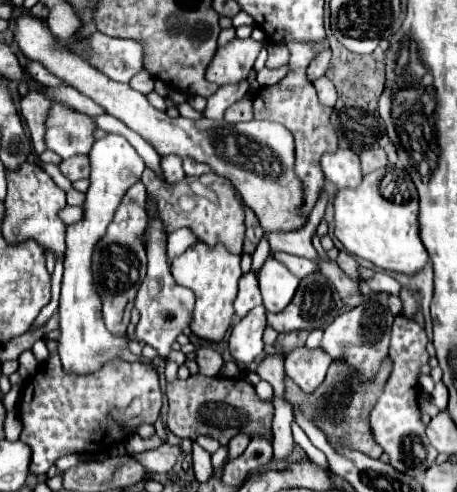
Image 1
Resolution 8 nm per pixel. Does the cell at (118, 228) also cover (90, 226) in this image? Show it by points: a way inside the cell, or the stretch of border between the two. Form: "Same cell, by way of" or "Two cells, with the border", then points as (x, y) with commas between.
Two cells, with the border (93, 281), (91, 265), (95, 245), (104, 237), (107, 227), (111, 223), (117, 207), (121, 204), (127, 189), (141, 180)

